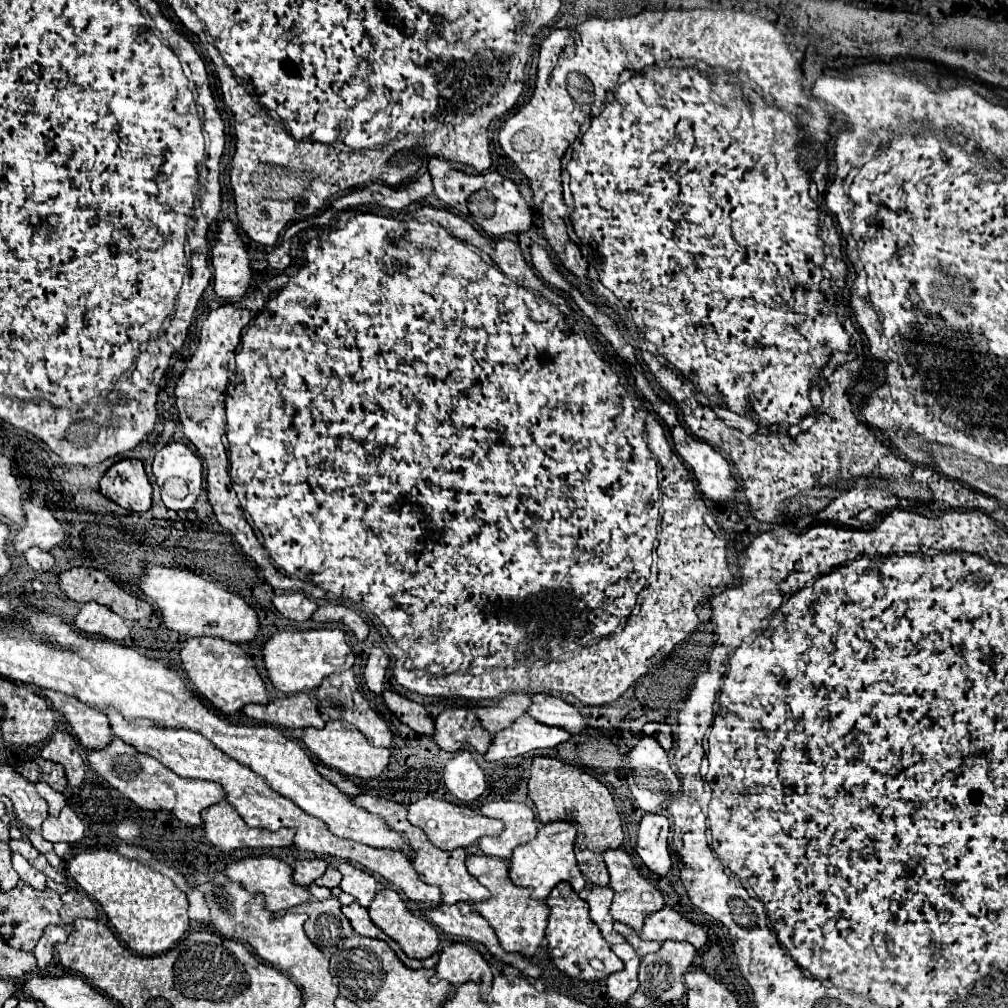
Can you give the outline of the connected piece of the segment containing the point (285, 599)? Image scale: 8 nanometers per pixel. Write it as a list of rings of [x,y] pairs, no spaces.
[[[282,593],[282,595],[276,595],[272,603],[286,619],[292,619],[292,621],[308,621],[312,613],[318,609],[318,605],[308,597],[304,597],[302,593]]]

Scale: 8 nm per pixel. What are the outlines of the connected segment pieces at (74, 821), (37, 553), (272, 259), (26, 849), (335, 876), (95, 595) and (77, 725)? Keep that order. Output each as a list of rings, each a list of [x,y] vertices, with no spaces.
[[[64,807],[60,815],[48,817],[42,823],[42,837],[50,843],[64,841],[64,843],[76,843],[84,837],[84,823],[82,819],[72,811],[72,807]]]
[[[28,549],[24,553],[24,557],[26,557],[26,561],[28,561],[28,565],[32,569],[52,569],[52,565],[54,565],[52,555],[50,553],[44,553],[40,549]]]
[[[284,243],[284,245],[278,245],[278,247],[272,247],[268,251],[268,263],[274,267],[274,269],[280,269],[284,271],[288,265],[290,265],[290,245]]]
[[[12,839],[12,841],[10,841],[10,849],[12,849],[14,853],[20,853],[22,857],[26,857],[28,861],[32,861],[32,859],[36,859],[36,857],[40,855],[40,853],[30,845],[28,839],[20,839],[20,841]]]
[[[328,867],[328,869],[326,869],[326,873],[324,873],[322,877],[318,877],[314,883],[316,883],[316,885],[324,885],[324,887],[332,889],[332,887],[338,887],[338,885],[340,885],[340,881],[342,881],[340,871],[338,871],[336,867]]]
[[[76,567],[60,573],[60,579],[62,579],[62,591],[74,601],[80,603],[96,601],[100,605],[108,605],[120,617],[130,621],[150,617],[154,613],[150,603],[126,593],[104,571],[92,567]]]
[[[40,691],[44,699],[48,699],[72,725],[76,737],[86,749],[102,749],[112,739],[112,729],[108,723],[108,717],[88,705],[84,705],[80,699],[56,691]]]

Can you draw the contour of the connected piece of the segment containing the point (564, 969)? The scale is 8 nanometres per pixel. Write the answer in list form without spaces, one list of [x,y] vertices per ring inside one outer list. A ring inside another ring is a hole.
[[[568,883],[556,885],[548,895],[546,905],[550,907],[548,927],[546,927],[548,949],[552,953],[552,963],[560,973],[580,981],[600,981],[606,979],[610,973],[624,969],[624,963],[612,953],[610,945],[604,941],[604,937],[600,937],[600,929],[596,929],[594,921],[588,917],[588,903],[576,895],[572,885]],[[592,959],[602,961],[604,969],[602,971],[594,969],[590,963]]]

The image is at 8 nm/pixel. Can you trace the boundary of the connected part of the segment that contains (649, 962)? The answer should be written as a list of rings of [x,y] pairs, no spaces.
[[[664,941],[658,953],[646,955],[640,963],[640,991],[662,1003],[682,999],[686,993],[684,975],[690,971],[694,957],[696,949],[690,943]]]

